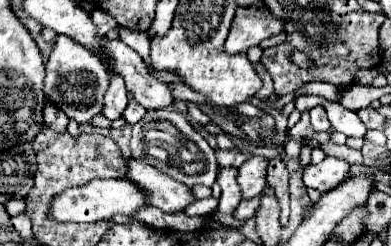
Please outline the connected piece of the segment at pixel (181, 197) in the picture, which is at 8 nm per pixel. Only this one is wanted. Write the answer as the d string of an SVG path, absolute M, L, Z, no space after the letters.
M128 159L126 163L128 181L136 183L136 187L140 187L144 195L148 195L150 205L166 213L174 213L186 209L194 201L194 195L188 187L176 183L176 179L168 179L168 175L156 171L156 167L152 167L150 163L140 163L138 159Z

